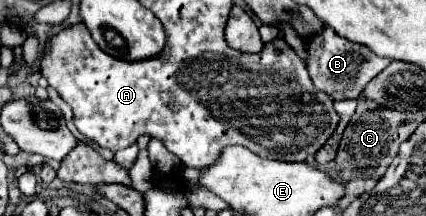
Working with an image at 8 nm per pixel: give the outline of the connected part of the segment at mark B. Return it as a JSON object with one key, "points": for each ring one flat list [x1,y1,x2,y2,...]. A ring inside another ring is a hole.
{"points":[[324,26,324,32,320,32,316,40,302,40,302,42,306,46,306,66,314,86,332,96,332,100,358,98,364,86,390,64,388,58,376,56,370,48,364,48,362,44,352,44,352,40,344,40,328,26]]}

